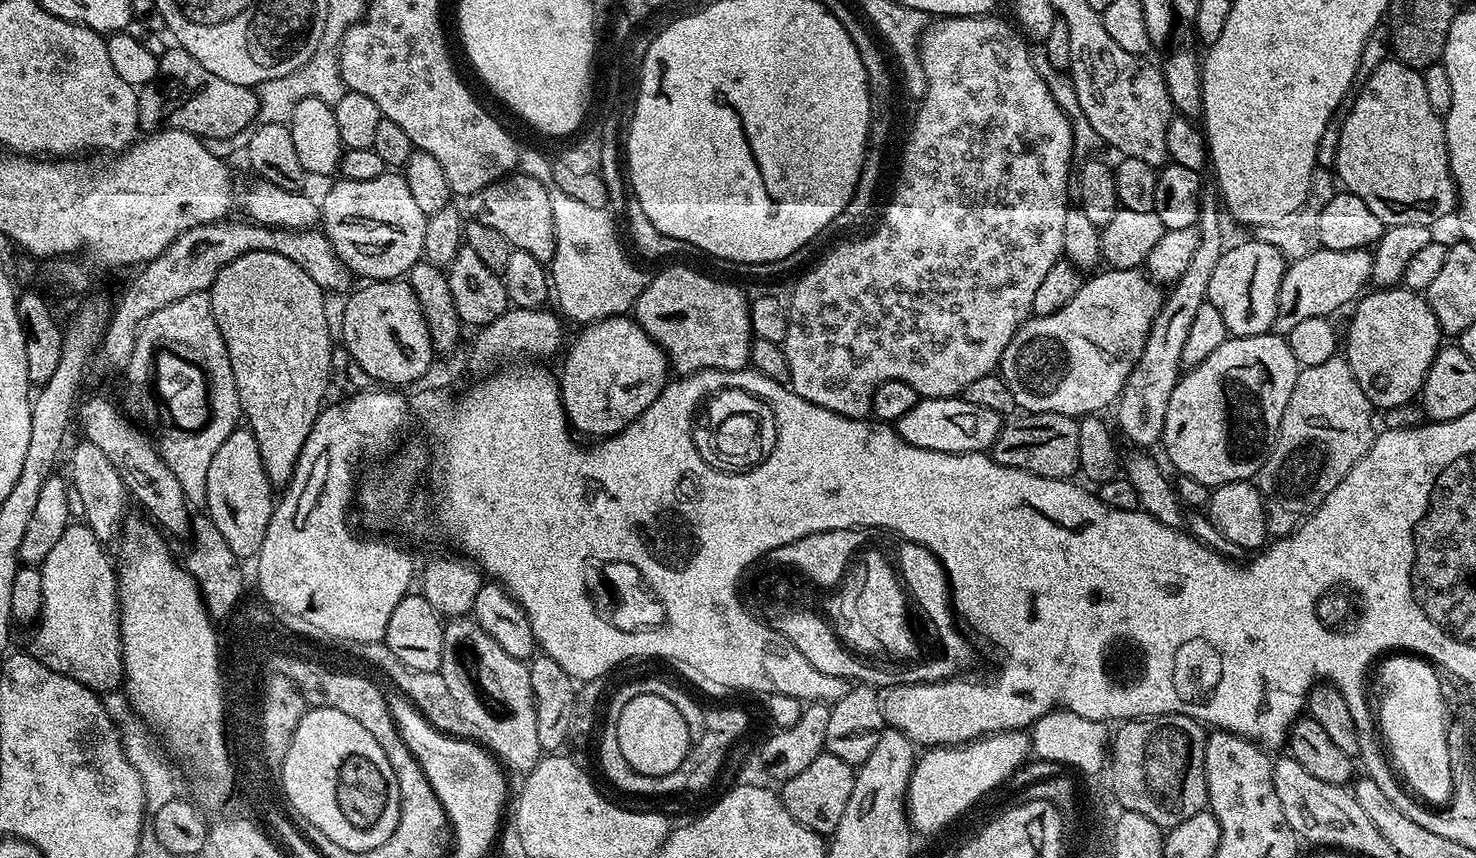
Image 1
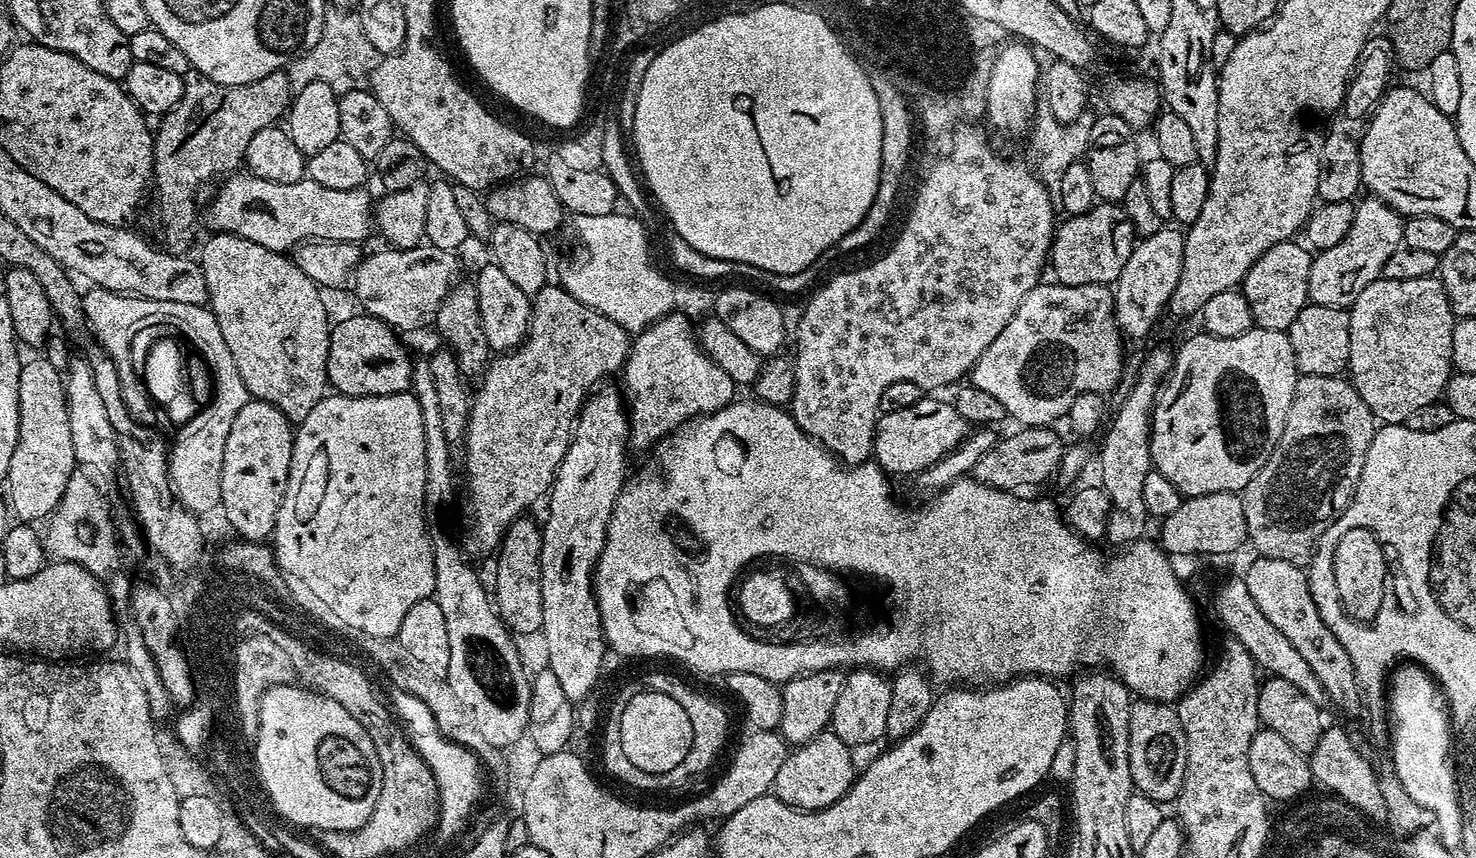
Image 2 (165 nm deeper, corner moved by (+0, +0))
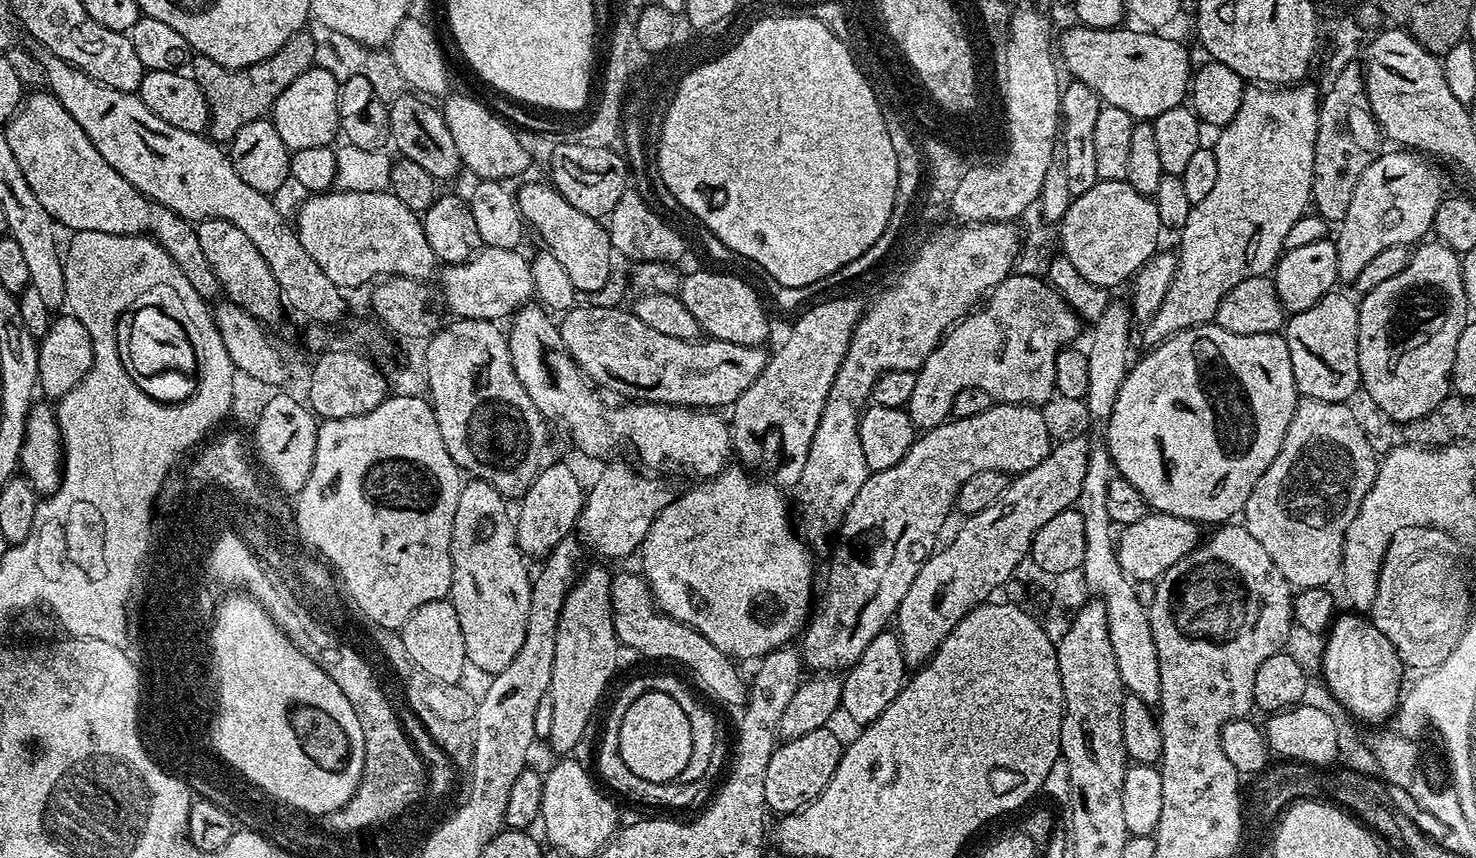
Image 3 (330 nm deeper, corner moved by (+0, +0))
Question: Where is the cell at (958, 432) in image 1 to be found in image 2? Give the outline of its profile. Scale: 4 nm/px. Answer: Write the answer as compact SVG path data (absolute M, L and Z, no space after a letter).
M921 398L914 406L906 406L906 410L894 410L883 413L876 421L876 433L872 435L872 456L875 463L884 469L889 477L908 476L925 472L934 462L941 460L947 452L953 452L968 437L970 426L956 407L945 400L928 400Z

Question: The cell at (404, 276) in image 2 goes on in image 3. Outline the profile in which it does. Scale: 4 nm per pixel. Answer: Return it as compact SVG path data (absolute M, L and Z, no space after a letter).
M484 248L479 254L467 260L464 264L447 265L439 273L440 288L444 291L444 304L453 313L453 317L462 320L490 320L493 322L503 321L511 317L517 310L523 308L534 296L532 285L532 265L529 257L523 256L523 251L514 248Z

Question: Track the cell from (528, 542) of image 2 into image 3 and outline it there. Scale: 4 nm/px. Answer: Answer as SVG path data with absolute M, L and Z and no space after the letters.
M551 464L540 469L532 485L519 497L520 509L517 507L514 512L518 546L528 558L547 556L562 538L573 535L576 519L584 508L586 488L585 485L580 485L571 466Z

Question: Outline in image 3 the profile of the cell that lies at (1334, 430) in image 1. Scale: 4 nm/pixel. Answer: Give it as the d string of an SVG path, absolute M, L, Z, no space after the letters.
M1301 399L1294 410L1294 418L1290 418L1290 426L1286 430L1286 438L1282 438L1282 446L1270 462L1268 469L1258 478L1254 490L1250 490L1250 498L1246 498L1246 506L1242 513L1242 523L1254 538L1266 549L1266 554L1274 561L1274 566L1282 570L1282 578L1286 578L1293 589L1303 590L1306 588L1323 588L1331 585L1331 580L1341 575L1342 561L1344 559L1344 532L1354 522L1358 510L1364 506L1364 499L1370 490L1370 486L1376 477L1378 467L1378 454L1371 448L1370 442L1367 441L1366 434L1362 426L1358 424L1354 414L1347 403L1344 402L1322 402L1321 400Z

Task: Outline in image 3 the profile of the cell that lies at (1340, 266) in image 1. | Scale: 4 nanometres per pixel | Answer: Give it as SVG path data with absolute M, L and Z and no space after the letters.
M1415 150L1392 151L1396 152L1381 151L1376 160L1370 162L1366 170L1362 170L1362 178L1358 178L1358 186L1354 186L1354 198L1350 198L1350 210L1346 210L1346 218L1339 221L1340 233L1337 236L1335 233L1334 243L1341 281L1356 281L1358 274L1366 267L1366 262L1370 262L1370 258L1375 258L1381 250L1386 250L1386 246L1412 246L1423 241L1427 237L1424 235L1432 232L1434 214L1446 195L1444 184L1440 181L1440 172L1431 164L1431 159L1425 158Z

